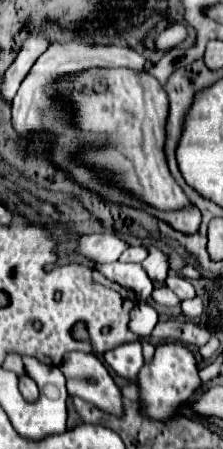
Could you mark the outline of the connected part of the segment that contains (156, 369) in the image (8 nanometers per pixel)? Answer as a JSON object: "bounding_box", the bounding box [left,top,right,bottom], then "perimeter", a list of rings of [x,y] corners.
{"bounding_box":[137,342,201,418],"perimeter":[[[165,342],[155,348],[151,362],[143,364],[143,370],[137,376],[141,414],[149,418],[175,418],[183,404],[201,388],[197,360],[185,346],[177,342]]]}

